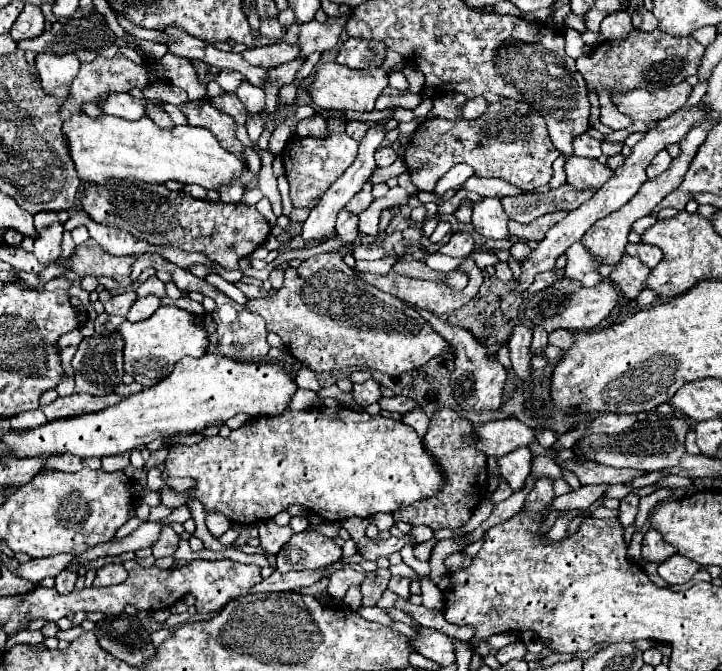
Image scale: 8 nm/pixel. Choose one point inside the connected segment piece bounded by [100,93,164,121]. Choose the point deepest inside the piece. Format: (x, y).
(123, 105)

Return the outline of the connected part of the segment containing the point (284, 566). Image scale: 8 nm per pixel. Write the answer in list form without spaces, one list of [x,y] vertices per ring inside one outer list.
[[[302,531],[294,535],[278,551],[276,555],[276,569],[280,573],[290,573],[290,571],[304,571],[304,569],[322,569],[330,563],[340,561],[342,549],[326,535],[318,531]]]

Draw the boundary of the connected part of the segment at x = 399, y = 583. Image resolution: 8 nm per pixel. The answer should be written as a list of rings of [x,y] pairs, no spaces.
[[[390,577],[390,583],[388,583],[388,589],[398,593],[402,599],[408,599],[411,596],[410,593],[411,579],[408,577]]]

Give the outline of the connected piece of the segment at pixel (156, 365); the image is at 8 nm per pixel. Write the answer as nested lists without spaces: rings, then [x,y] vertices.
[[[160,307],[150,319],[130,323],[124,321],[116,333],[122,335],[124,341],[124,369],[128,375],[132,375],[134,381],[142,383],[144,387],[156,385],[160,379],[164,379],[174,363],[178,363],[182,357],[200,357],[208,349],[208,333],[202,325],[194,323],[194,315],[178,309],[178,307]]]

